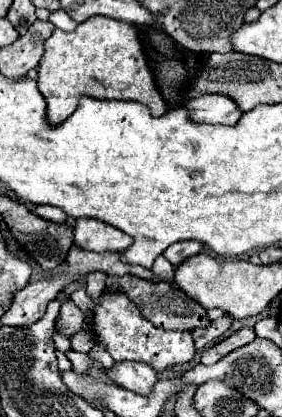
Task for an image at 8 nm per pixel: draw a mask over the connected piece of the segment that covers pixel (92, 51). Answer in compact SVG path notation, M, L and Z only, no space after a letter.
M91 16L73 32L55 30L45 40L37 82L47 100L47 118L51 124L63 122L85 94L101 100L137 100L149 106L155 116L167 112L143 50L141 30L107 16Z

